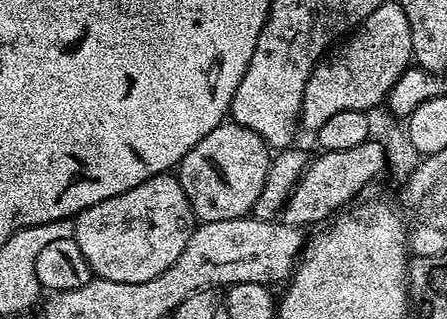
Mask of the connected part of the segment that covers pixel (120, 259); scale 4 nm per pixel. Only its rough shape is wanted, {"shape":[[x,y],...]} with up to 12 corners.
{"shape":[[178,177],[76,214],[92,275],[161,276],[197,225]]}

